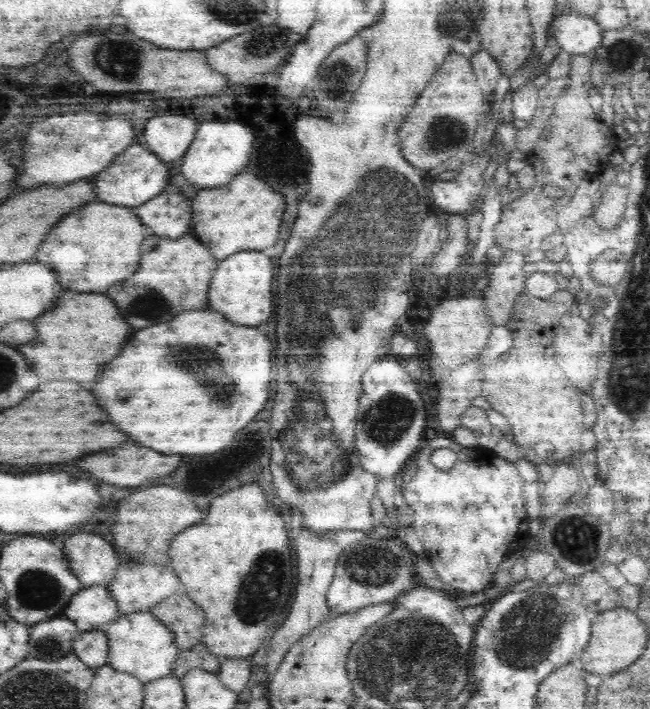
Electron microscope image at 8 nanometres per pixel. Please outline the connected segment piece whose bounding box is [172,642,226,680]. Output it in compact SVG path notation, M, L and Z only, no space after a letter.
M198 642L192 649L180 650L172 676L181 680L186 673L196 668L218 674L225 660L222 656L211 654L202 642Z

